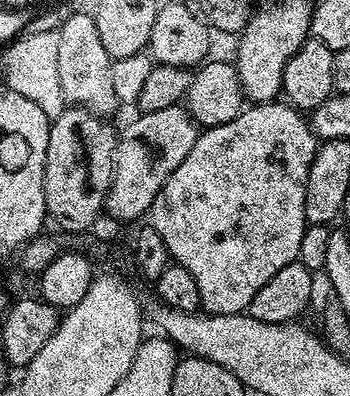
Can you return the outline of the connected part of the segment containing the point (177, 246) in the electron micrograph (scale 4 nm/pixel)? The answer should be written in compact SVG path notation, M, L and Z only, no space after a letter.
M278 99L254 103L243 108L232 123L203 128L184 163L168 175L164 187L160 187L160 195L152 203L148 224L160 231L173 264L184 267L196 279L205 312L232 315L249 310L252 295L280 267L298 260L300 239L304 239L308 224L304 215L304 187L319 144L309 120L295 106Z

